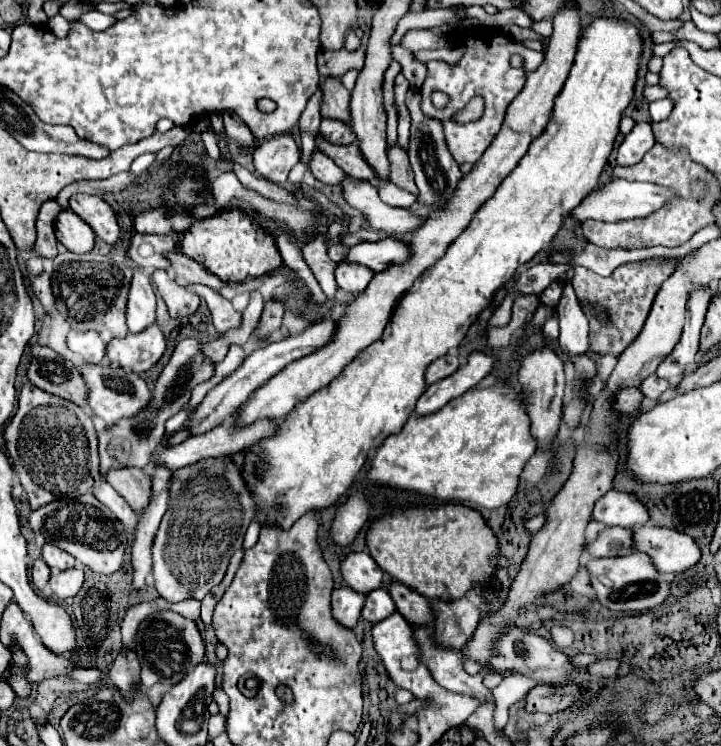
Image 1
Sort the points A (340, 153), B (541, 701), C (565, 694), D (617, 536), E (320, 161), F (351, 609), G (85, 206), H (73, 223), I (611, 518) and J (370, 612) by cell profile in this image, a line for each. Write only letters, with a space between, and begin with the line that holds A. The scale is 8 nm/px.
A
B C
D
E
F
G
H
I
J

